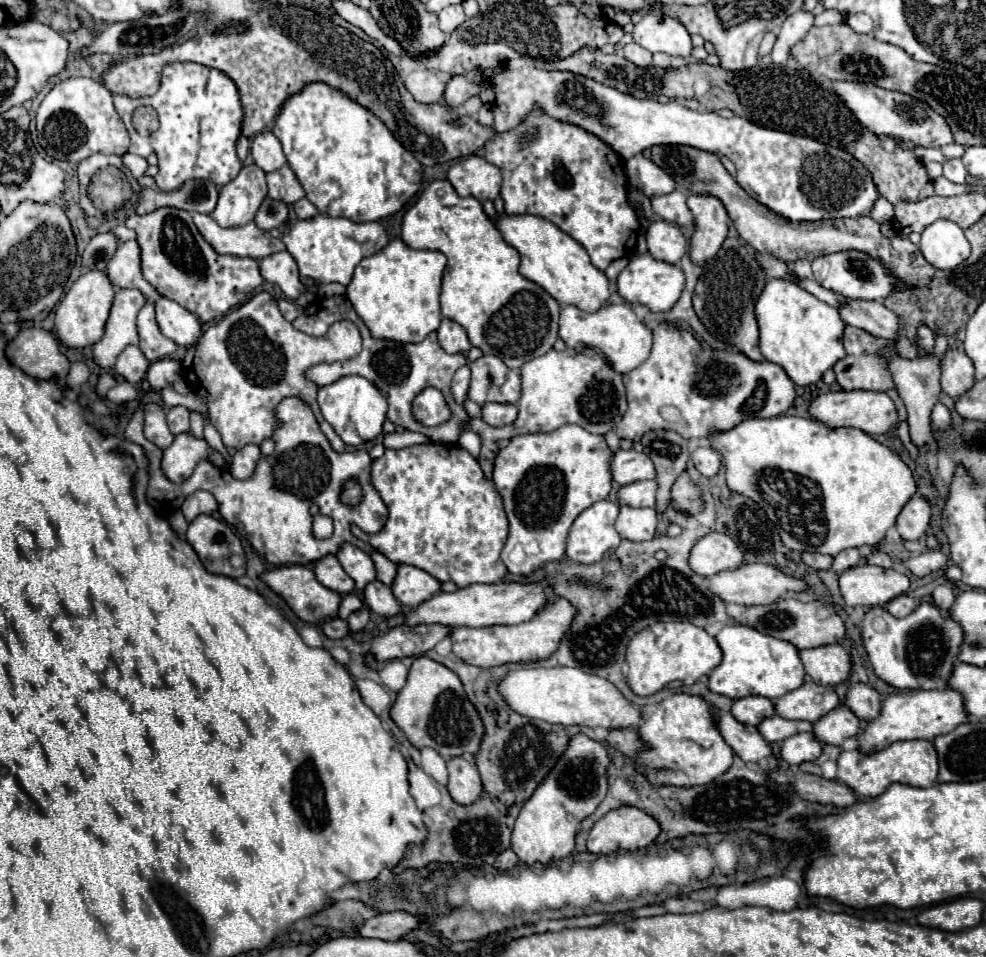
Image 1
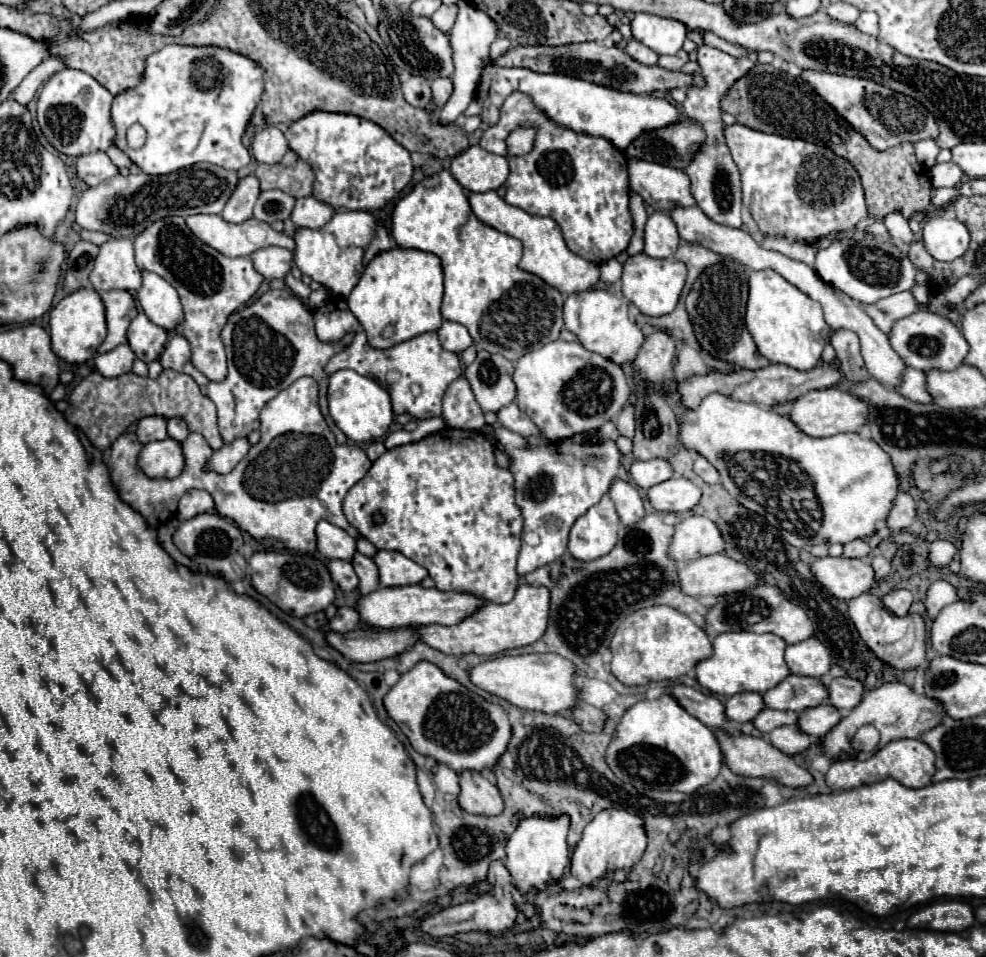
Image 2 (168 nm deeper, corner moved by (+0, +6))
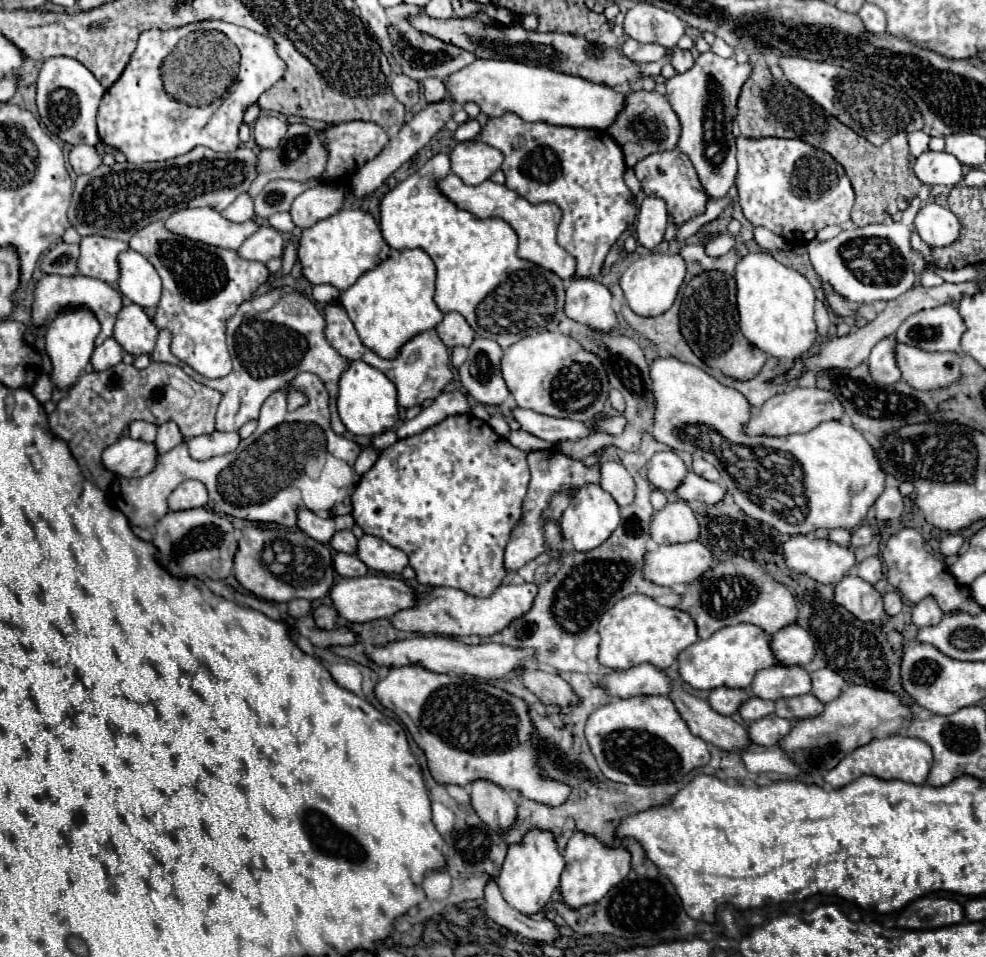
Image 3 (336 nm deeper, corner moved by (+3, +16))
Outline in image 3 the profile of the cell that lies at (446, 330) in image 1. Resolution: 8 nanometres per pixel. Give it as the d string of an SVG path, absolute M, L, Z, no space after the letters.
M448 312L444 314L444 320L436 326L436 332L440 340L448 346L470 346L472 340L476 338L476 332L470 328L470 324L458 314L458 312Z

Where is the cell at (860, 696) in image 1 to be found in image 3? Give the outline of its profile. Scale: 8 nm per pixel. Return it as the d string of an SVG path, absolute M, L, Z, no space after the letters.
M822 668L810 674L812 678L812 694L820 700L820 702L830 702L836 700L844 688L844 680L842 676L838 676L834 670L830 668Z

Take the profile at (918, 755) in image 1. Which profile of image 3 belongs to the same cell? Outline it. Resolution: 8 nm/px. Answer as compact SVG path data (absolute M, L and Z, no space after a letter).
M888 736L888 738L872 740L870 744L848 754L834 770L830 770L824 776L824 780L832 788L844 788L846 784L854 782L858 776L868 774L868 776L876 776L882 780L902 780L902 782L910 782L910 784L926 784L930 764L932 764L932 750L926 742L922 742L918 738L908 738L908 736Z

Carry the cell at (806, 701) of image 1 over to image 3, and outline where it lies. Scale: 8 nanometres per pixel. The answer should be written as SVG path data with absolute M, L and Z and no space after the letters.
M774 664L772 668L760 670L754 676L752 692L764 700L778 700L808 694L812 688L810 674L802 666L782 666Z

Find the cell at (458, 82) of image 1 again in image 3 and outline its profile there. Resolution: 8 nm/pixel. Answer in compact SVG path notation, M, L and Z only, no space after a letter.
M426 78L422 82L422 86L424 86L424 96L426 96L428 104L448 100L448 92L446 92L446 86L444 86L442 80L438 80L438 78Z

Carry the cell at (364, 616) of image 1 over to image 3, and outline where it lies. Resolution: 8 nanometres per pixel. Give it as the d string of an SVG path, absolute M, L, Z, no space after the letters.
M316 606L312 610L312 618L320 630L334 630L338 622L338 614L332 606Z

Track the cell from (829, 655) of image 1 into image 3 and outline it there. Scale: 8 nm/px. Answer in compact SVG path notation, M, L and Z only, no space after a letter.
M798 624L780 628L770 636L770 648L774 658L784 666L806 666L814 658L814 640Z

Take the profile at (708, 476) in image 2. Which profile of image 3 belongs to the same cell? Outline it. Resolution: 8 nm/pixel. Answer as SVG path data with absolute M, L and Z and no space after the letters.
M696 458L696 460L694 460L692 470L694 470L698 476L702 476L704 480L710 480L710 482L718 482L718 480L720 480L720 472L718 472L710 462L706 462L706 460L702 460L702 458Z

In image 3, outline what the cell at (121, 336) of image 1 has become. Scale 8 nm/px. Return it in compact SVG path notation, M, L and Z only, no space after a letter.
M42 276L38 282L36 282L36 288L34 288L34 302L32 302L32 322L34 326L44 326L50 318L54 318L58 312L62 312L64 308L76 308L78 302L82 302L82 306L86 310L90 310L96 320L100 322L102 330L96 338L96 344L102 344L106 338L112 336L112 328L114 328L114 322L116 322L116 314L120 312L122 308L122 296L118 290L114 290L110 284L102 282L102 280L96 280L96 278L86 278L86 276Z

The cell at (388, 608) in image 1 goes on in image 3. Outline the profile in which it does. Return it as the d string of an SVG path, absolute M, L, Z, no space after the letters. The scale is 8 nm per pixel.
M340 530L340 532L336 532L336 534L332 536L332 540L330 540L330 546L332 546L334 550L346 552L346 554L356 554L356 544L358 544L358 540L354 538L352 530Z

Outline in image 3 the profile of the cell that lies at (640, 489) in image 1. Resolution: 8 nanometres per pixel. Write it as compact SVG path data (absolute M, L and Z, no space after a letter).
M690 472L684 482L678 486L676 490L678 498L690 502L690 500L698 500L704 504L718 504L724 496L726 496L726 488L718 482L708 482L704 478L700 478L698 474Z

